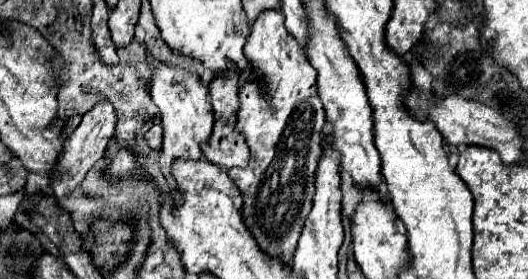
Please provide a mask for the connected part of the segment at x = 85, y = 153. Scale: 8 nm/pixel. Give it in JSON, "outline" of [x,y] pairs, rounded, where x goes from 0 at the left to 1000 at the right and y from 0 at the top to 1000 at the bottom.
{"outline":[[[189,358],[170,401],[163,401],[155,416],[152,452],[125,495],[125,545],[117,545],[117,602],[125,602],[136,631],[125,638],[117,631],[117,645],[98,645],[98,674],[106,710],[117,710],[129,681],[148,674],[148,659],[159,645],[163,616],[193,566],[193,545],[201,538],[201,516],[208,509],[208,495],[216,487],[220,466],[220,394],[205,358]]]}

